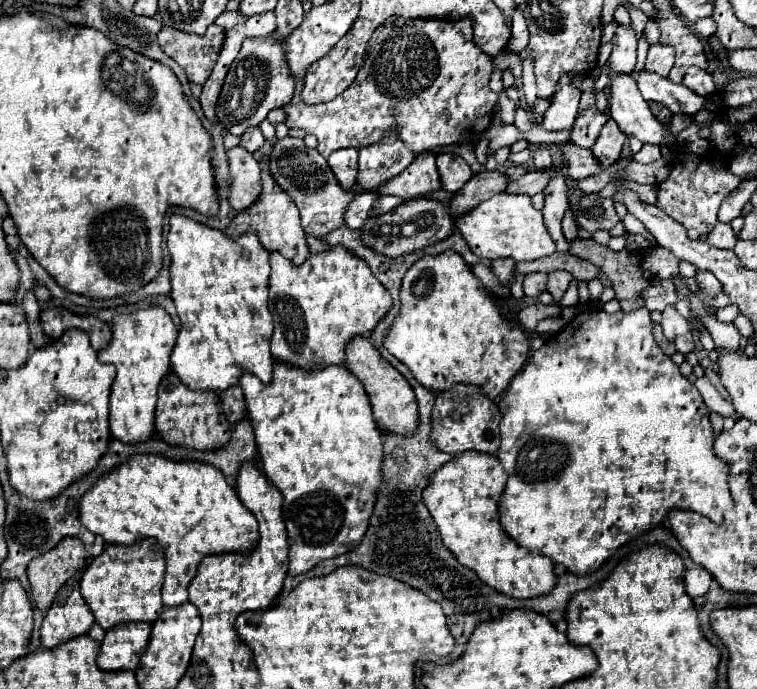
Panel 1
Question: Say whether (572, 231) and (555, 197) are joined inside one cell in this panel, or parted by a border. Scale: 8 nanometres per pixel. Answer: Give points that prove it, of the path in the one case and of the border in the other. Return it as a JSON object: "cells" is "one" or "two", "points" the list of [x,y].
{"cells":"two","points":[[568,241],[564,237],[561,228],[561,222],[564,218],[564,213],[570,208]]}

